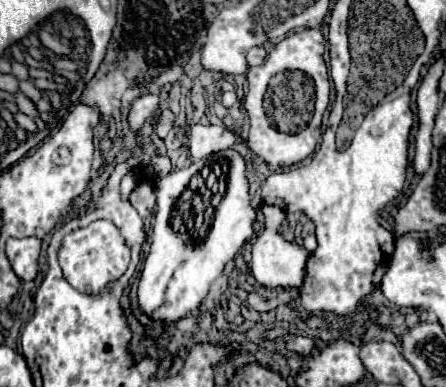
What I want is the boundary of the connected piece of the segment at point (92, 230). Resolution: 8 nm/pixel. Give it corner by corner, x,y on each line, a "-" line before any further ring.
97,219
87,227
75,229
67,233
61,247
59,247
59,265
67,283
71,283
77,291
87,295
101,295
107,291
107,285
117,281
129,267
131,249
125,243
123,235
115,227
113,221

